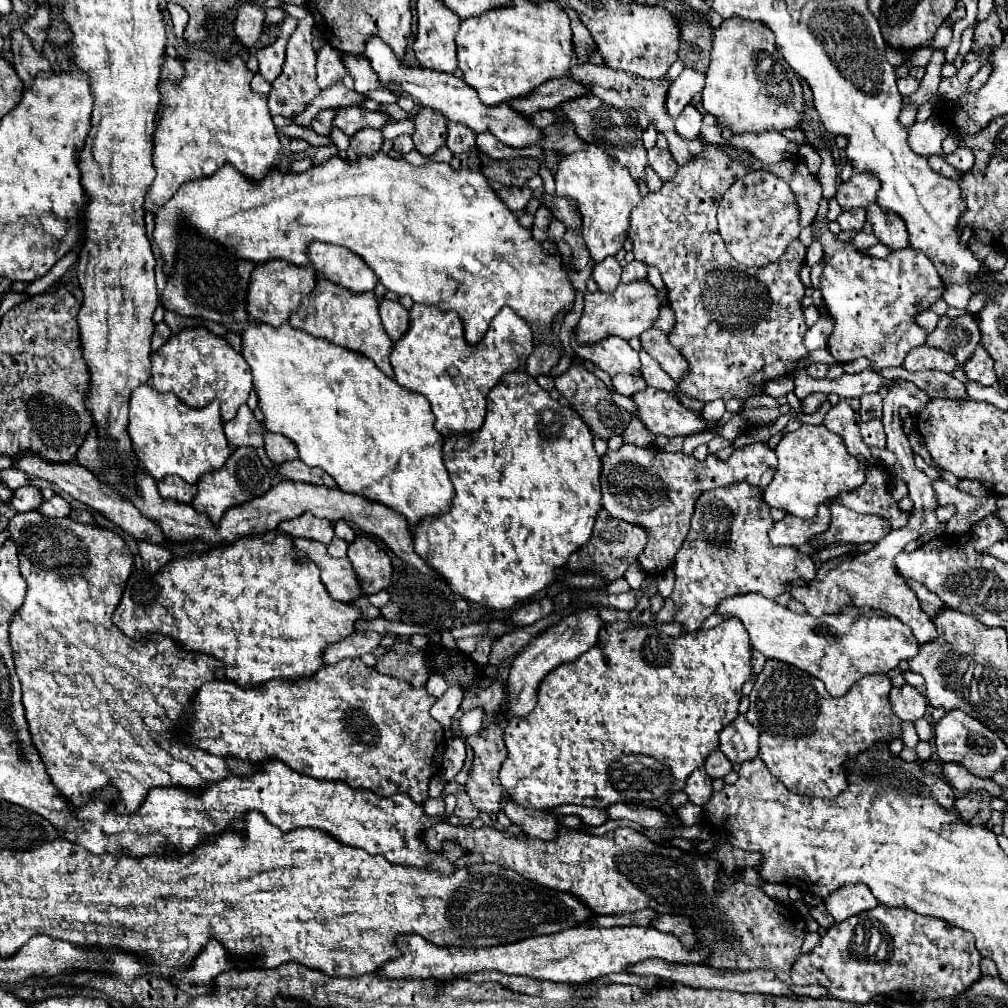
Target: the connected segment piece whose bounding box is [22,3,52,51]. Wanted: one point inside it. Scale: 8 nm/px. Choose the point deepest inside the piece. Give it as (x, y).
(36, 27)

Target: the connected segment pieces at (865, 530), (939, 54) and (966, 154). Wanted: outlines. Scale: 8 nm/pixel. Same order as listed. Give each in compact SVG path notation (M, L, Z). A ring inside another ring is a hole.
M840 503L830 504L831 523L826 533L818 535L812 545L822 547L828 543L878 543L890 529L884 517L874 517L874 513L856 513Z
M944 49L934 51L930 63L926 65L926 75L924 75L918 91L914 91L912 95L904 97L904 105L902 107L906 107L906 105L920 107L922 103L928 103L934 97L934 93L938 93L938 83L942 79L942 75L940 75L942 65L944 65Z
M958 147L954 153L944 155L944 161L964 173L964 171L968 171L968 165L974 165L974 155L968 147Z

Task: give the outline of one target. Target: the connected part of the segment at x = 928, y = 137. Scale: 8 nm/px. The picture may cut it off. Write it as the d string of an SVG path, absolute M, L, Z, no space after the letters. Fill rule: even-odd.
M932 115L924 123L914 123L908 127L908 145L918 155L944 155L942 141L948 137L948 125L938 117Z

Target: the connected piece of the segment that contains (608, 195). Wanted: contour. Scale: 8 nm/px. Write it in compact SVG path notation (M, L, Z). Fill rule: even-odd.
M586 143L582 151L576 151L562 159L556 171L556 193L576 201L582 215L582 237L596 263L608 255L616 255L628 239L630 213L640 203L640 191L634 177L612 159L598 143Z

